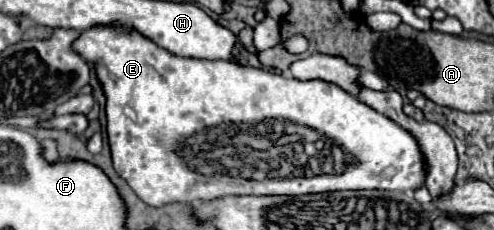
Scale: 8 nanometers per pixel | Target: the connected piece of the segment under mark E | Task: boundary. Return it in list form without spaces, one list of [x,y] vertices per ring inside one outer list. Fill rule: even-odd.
[[[121,24],[83,30],[73,42],[73,50],[95,66],[97,80],[103,86],[113,168],[127,180],[133,192],[153,208],[173,202],[189,204],[195,200],[217,200],[241,194],[299,196],[363,188],[415,190],[425,180],[425,162],[415,138],[387,116],[375,112],[343,88],[337,88],[337,84],[325,80],[303,82],[227,60],[209,62],[181,58],[153,44],[153,40],[141,36],[137,30],[121,28]],[[229,124],[239,128],[239,136],[229,134]],[[325,136],[337,140],[337,144],[353,156],[353,164],[345,164],[345,172],[325,176],[321,150],[329,150],[329,154],[331,150],[339,150],[335,146],[327,148],[331,142],[325,142]]]

